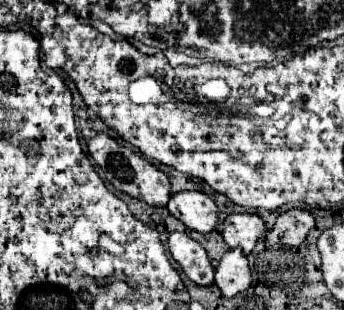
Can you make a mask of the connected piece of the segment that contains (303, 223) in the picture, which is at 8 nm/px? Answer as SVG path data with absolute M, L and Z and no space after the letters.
M292 208L282 212L274 226L268 230L266 240L270 244L284 244L284 246L300 246L314 226L314 216L302 208Z

